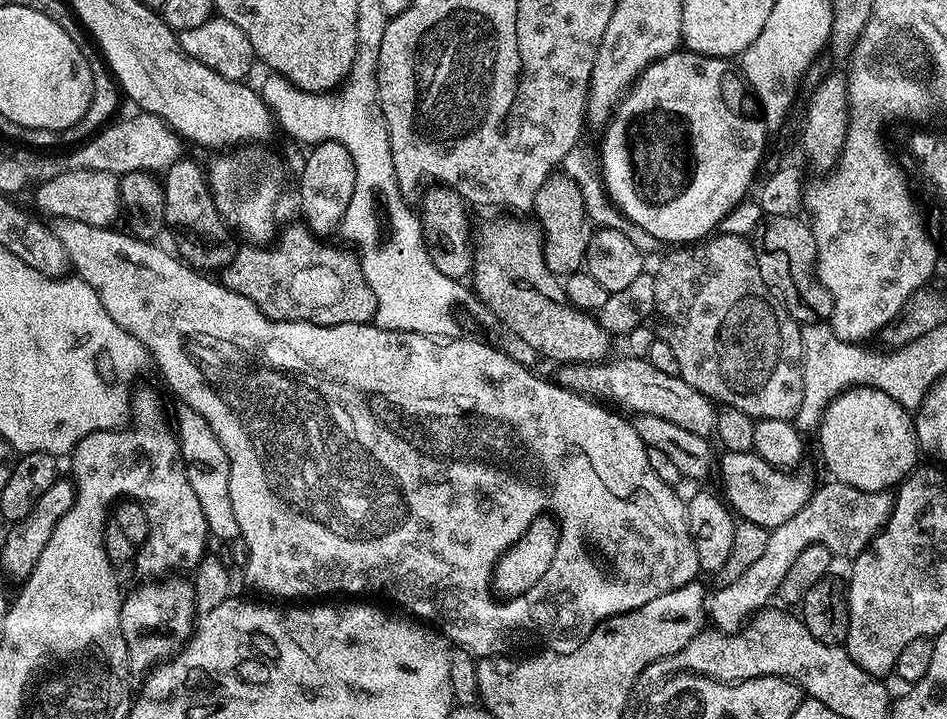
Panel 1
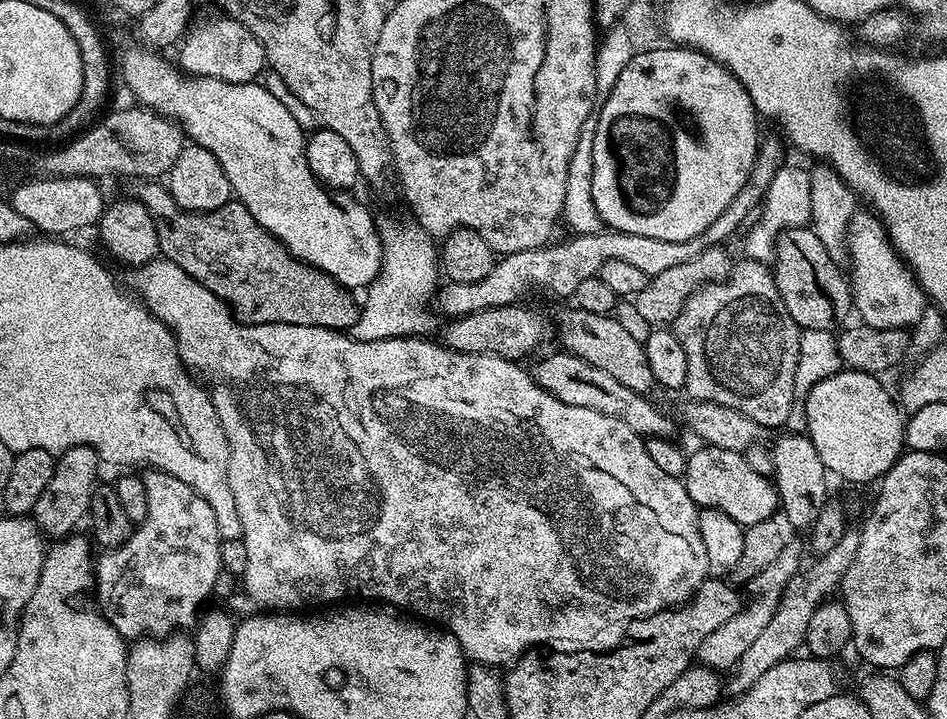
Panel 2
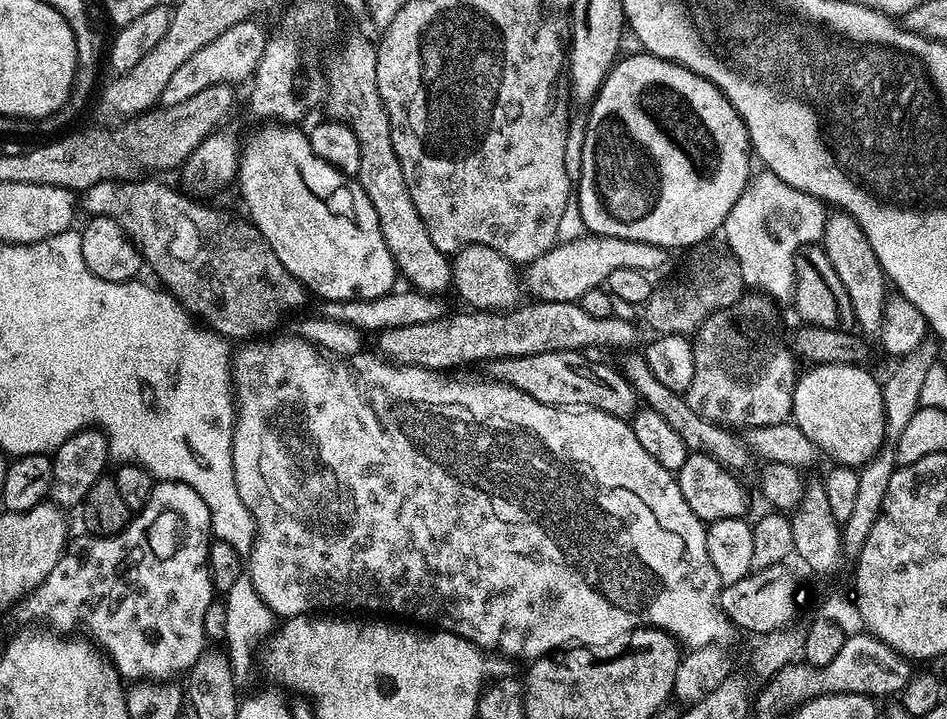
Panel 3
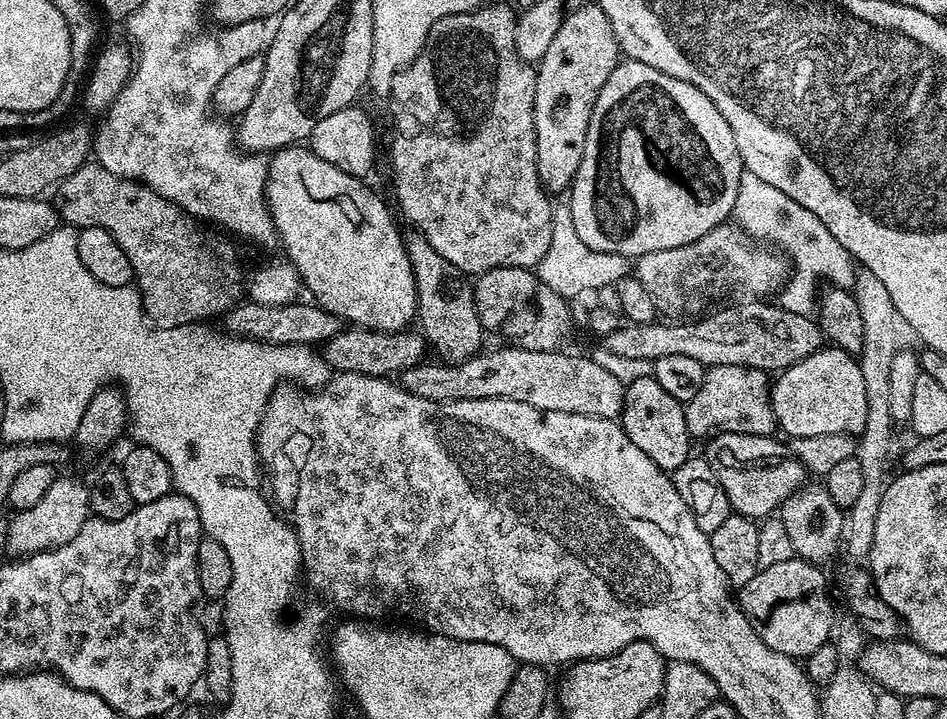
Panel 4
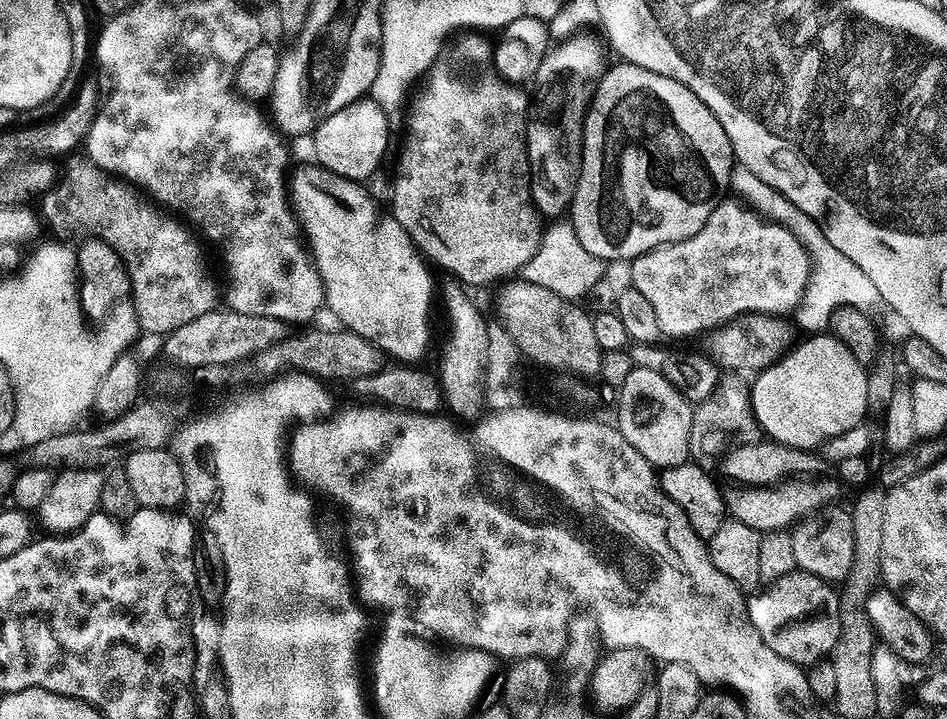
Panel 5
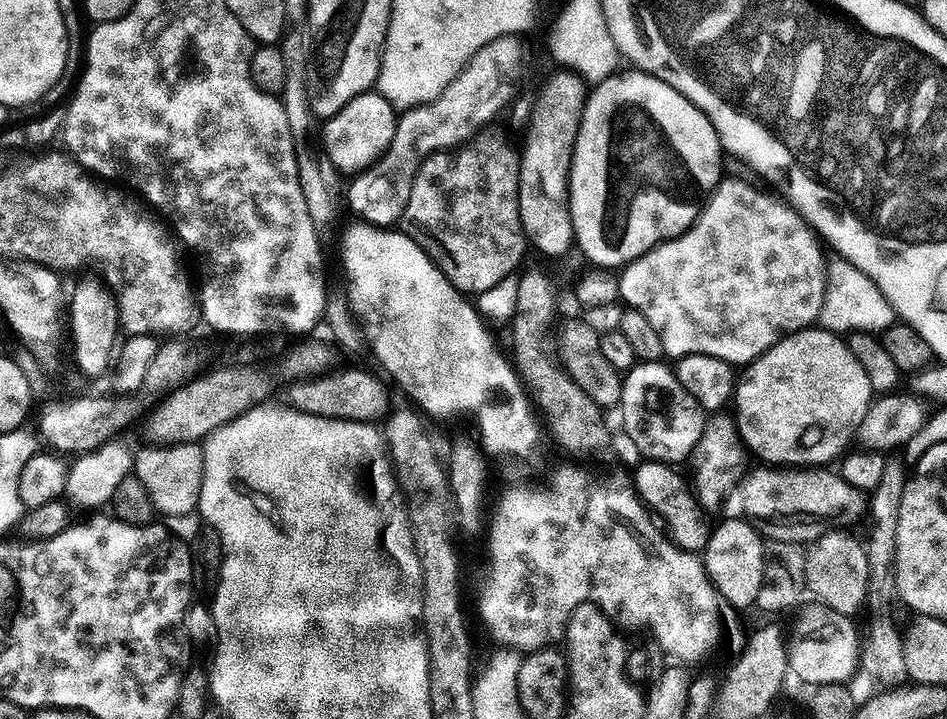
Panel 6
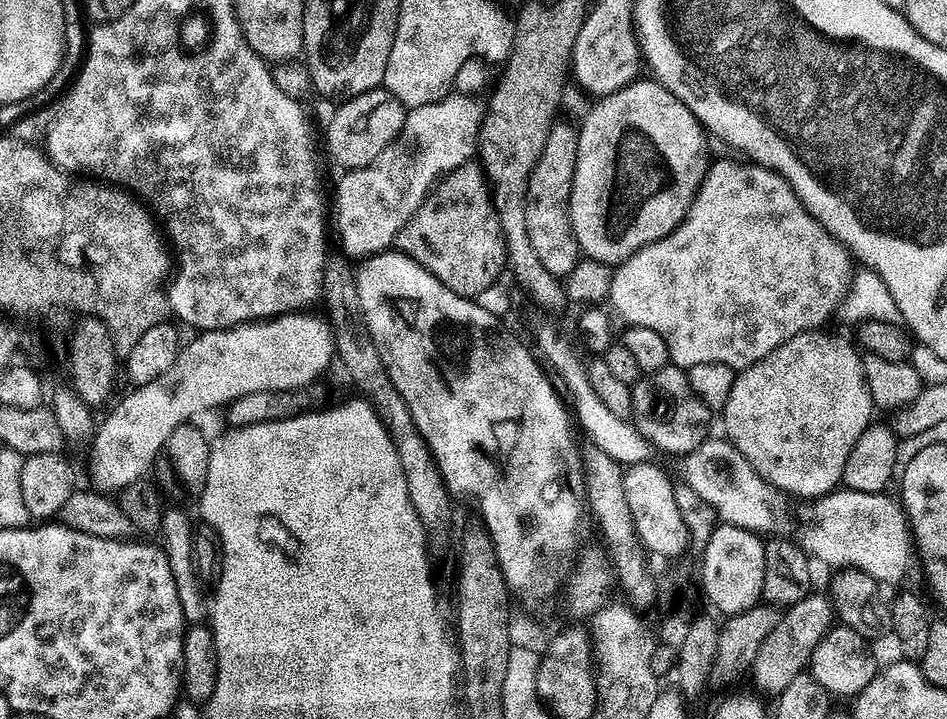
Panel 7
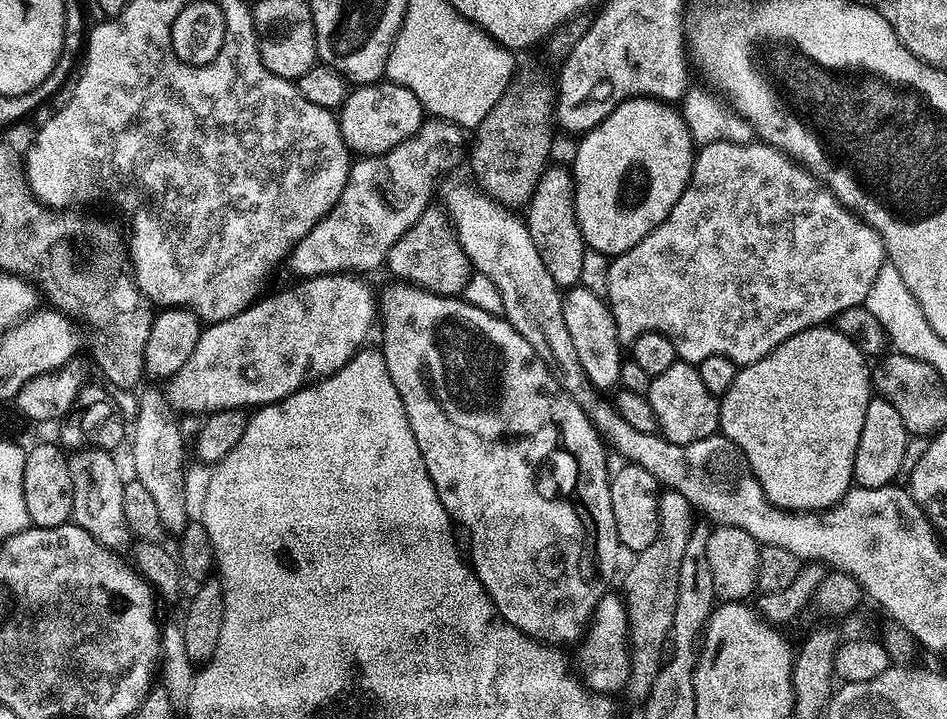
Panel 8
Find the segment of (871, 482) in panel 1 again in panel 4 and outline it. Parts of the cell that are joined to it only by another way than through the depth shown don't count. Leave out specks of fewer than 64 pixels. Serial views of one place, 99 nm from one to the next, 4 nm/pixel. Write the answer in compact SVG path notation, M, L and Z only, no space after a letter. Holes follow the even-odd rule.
M821 346L814 354L810 354L806 358L802 358L802 362L798 362L794 366L784 369L775 377L774 383L770 388L770 403L772 405L772 413L776 416L776 422L779 431L785 432L788 438L797 436L809 436L810 434L850 434L859 437L866 426L866 386L862 382L862 370L860 369L860 361L853 353L844 352L841 348L835 346Z

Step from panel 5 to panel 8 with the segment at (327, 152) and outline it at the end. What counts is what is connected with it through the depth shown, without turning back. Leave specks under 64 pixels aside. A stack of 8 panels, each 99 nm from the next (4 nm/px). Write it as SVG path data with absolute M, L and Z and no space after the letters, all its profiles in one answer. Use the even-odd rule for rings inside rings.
M377 82L353 87L338 109L338 119L340 133L349 153L363 158L381 156L384 152L394 150L394 146L406 142L406 138L416 135L426 119L426 113L418 98L414 98L406 86Z

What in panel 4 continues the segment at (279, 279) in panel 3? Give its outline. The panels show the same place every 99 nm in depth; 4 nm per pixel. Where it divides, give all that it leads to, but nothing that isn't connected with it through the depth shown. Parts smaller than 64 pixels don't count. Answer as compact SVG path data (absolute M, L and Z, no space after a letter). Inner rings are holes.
M85 162L78 170L74 170L74 174L67 176L58 184L60 190L60 204L58 203L58 216L65 225L71 226L77 230L89 228L90 226L98 226L105 228L114 238L114 242L118 242L118 246L122 246L122 250L126 254L126 258L130 258L130 266L134 277L135 287L140 289L140 300L144 303L144 315L149 321L155 322L157 325L166 328L179 328L181 324L195 324L197 322L208 322L211 316L217 318L223 317L225 313L231 312L235 306L241 303L242 297L242 280L240 284L240 260L236 257L236 252L232 249L233 241L219 240L215 236L215 231L204 233L201 225L195 216L189 216L177 204L171 204L166 198L162 198L154 190L150 190L144 184L140 184L137 180L127 180L125 176L115 176L110 174L110 170L106 170L99 162Z

